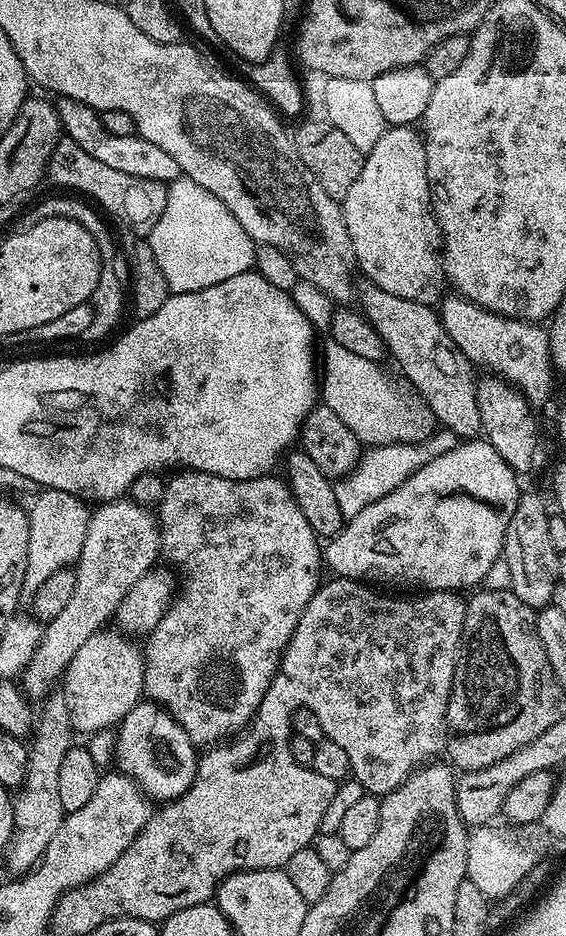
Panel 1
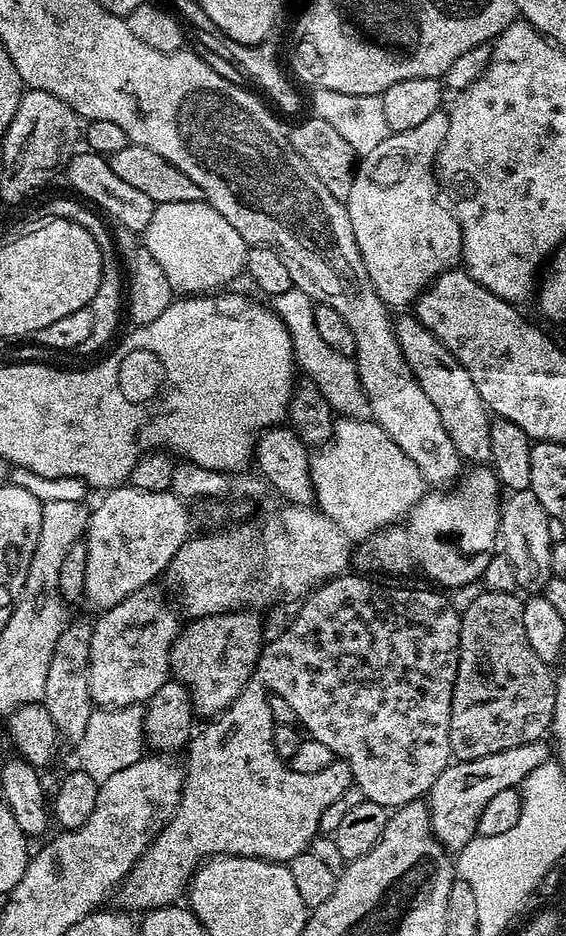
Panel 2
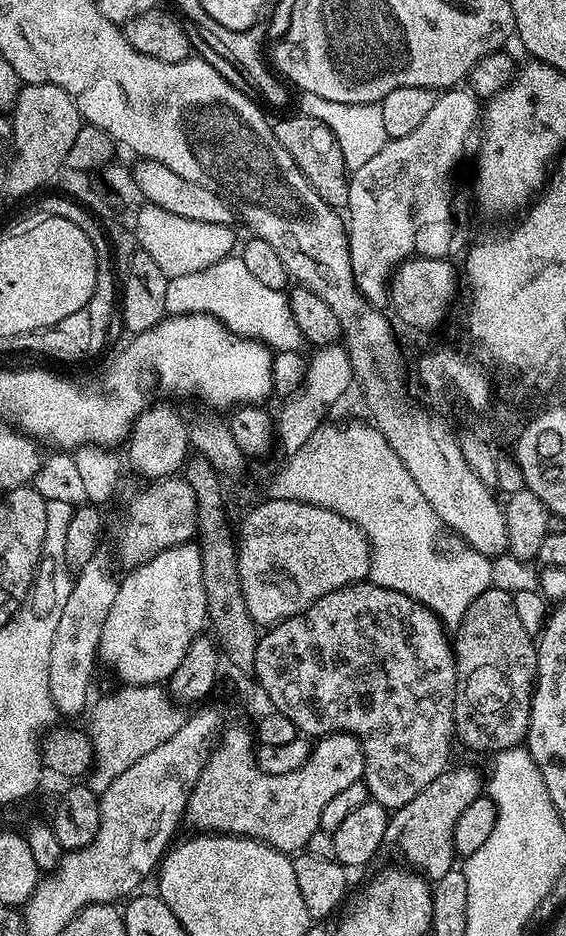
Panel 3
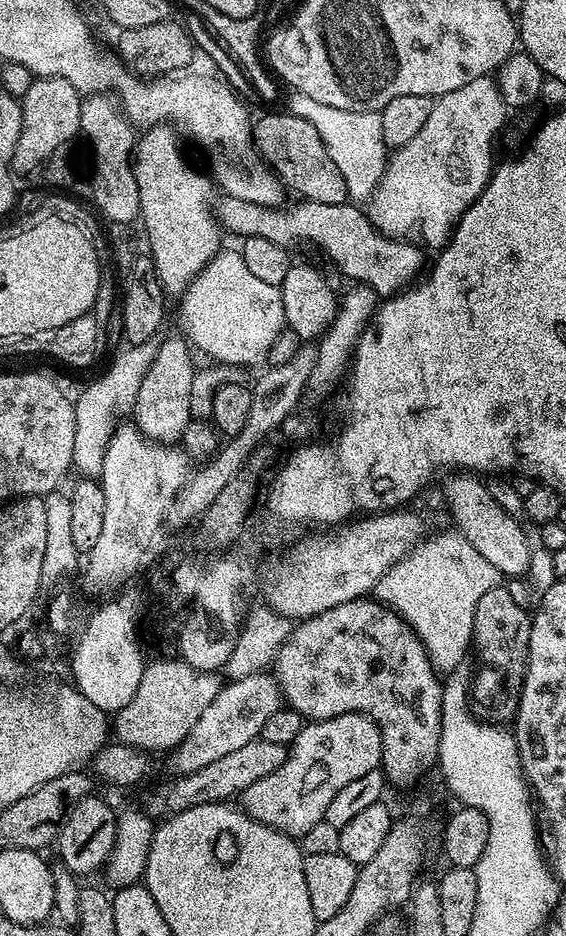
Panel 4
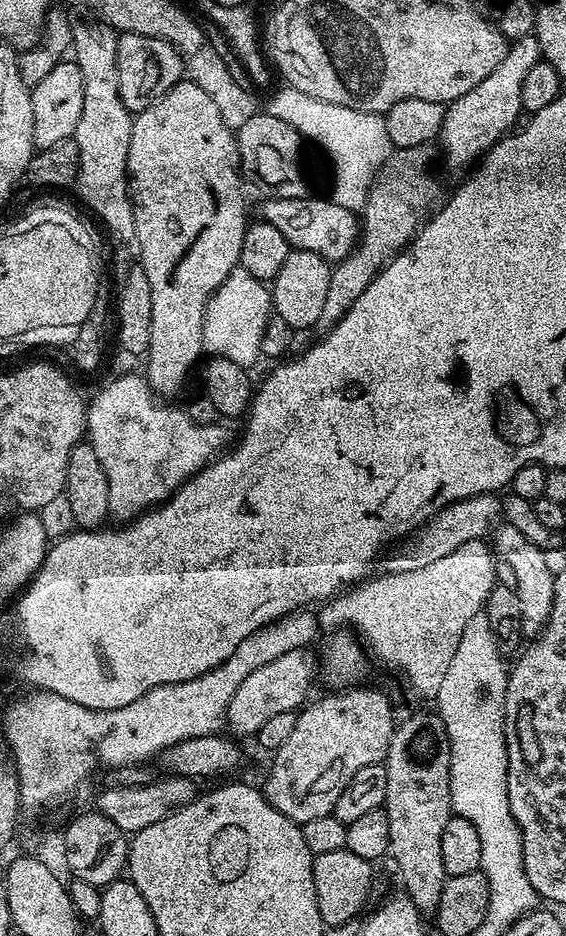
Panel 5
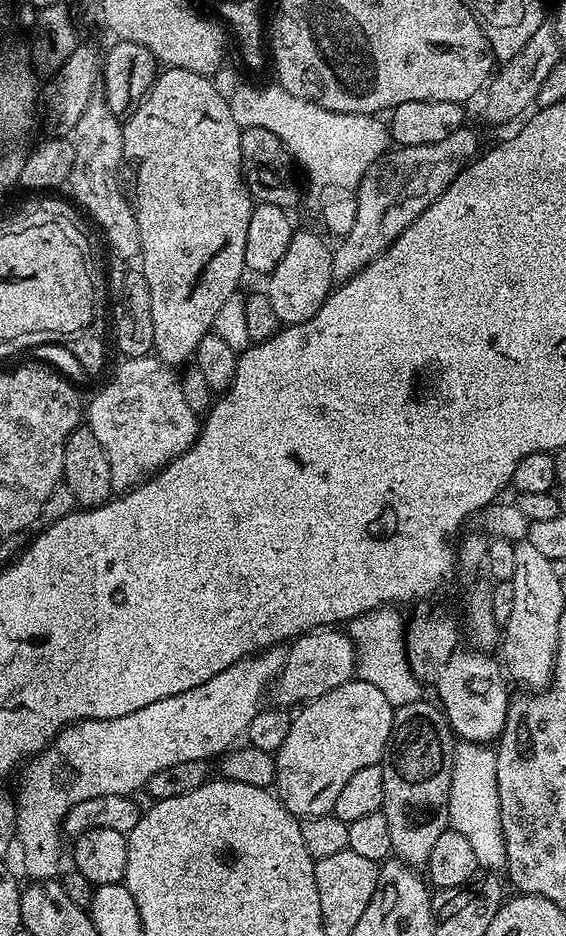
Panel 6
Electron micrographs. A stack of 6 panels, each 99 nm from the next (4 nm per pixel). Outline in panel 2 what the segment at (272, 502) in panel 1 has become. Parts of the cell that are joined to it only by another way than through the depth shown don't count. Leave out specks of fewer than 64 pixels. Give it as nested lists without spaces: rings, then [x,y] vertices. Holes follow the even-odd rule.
[[[252,610],[220,611],[216,616],[198,617],[181,627],[179,636],[172,643],[170,654],[171,675],[182,684],[190,694],[192,706],[197,717],[215,718],[238,699],[244,689],[249,687],[266,643],[264,628]]]

